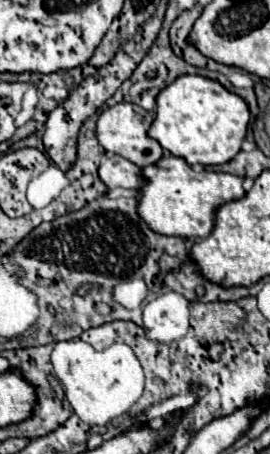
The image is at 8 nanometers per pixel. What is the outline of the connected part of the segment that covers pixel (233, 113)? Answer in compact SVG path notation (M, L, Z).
M182 75L160 91L156 119L148 135L172 155L186 159L188 165L222 165L240 151L248 121L250 111L242 97L226 91L218 81L200 75Z

